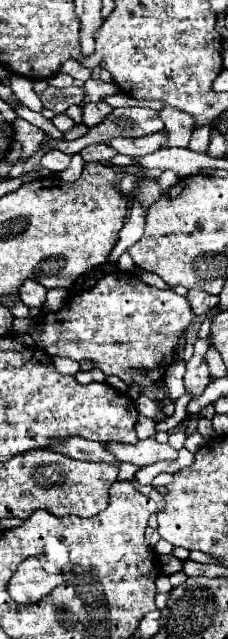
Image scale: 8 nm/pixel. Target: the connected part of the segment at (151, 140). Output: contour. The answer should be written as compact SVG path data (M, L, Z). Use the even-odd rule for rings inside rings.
M167 129L151 133L147 137L139 137L139 139L111 139L109 145L115 147L121 155L131 155L131 157L141 157L141 155L149 155L155 153L159 147L163 147L167 143Z

